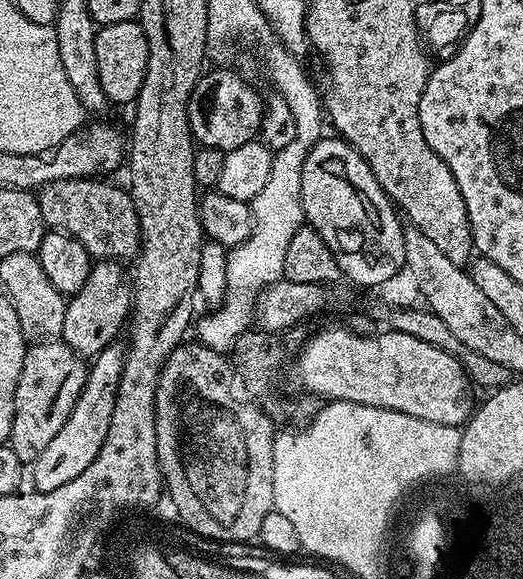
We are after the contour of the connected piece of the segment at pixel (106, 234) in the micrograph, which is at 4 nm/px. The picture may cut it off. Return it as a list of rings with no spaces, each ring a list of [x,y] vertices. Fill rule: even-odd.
[[[105,178],[61,179],[44,185],[37,192],[42,222],[47,228],[71,235],[95,260],[133,260],[142,245],[138,214],[125,186],[105,183]]]

